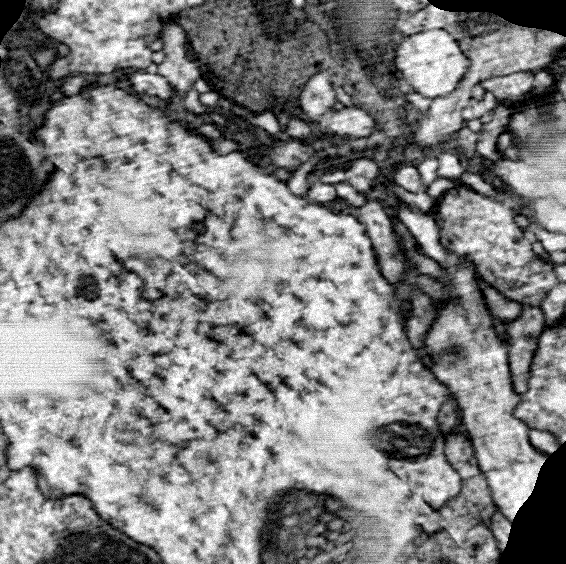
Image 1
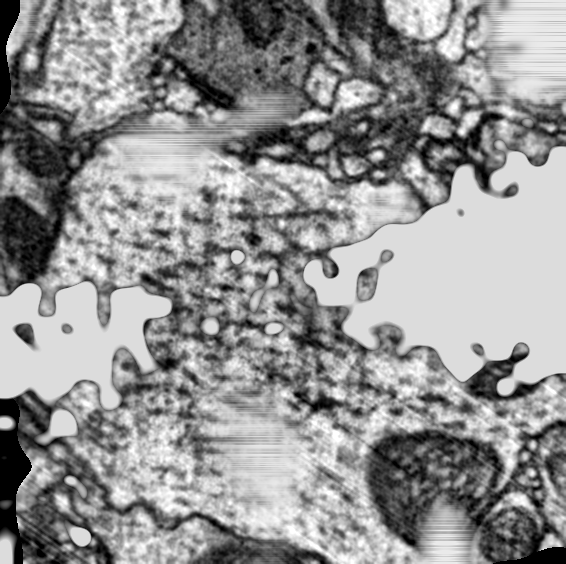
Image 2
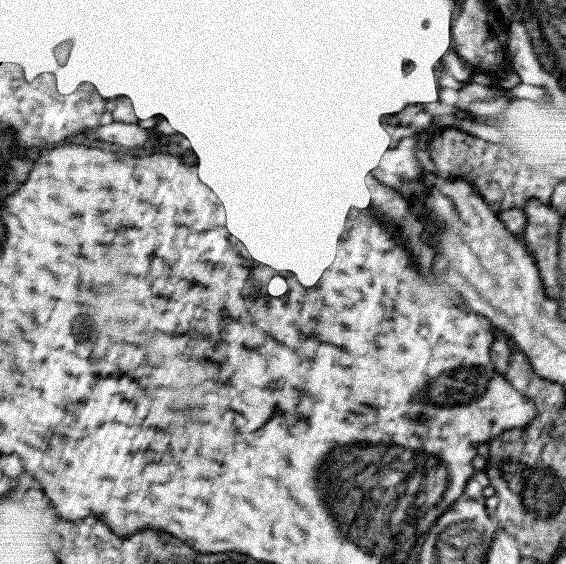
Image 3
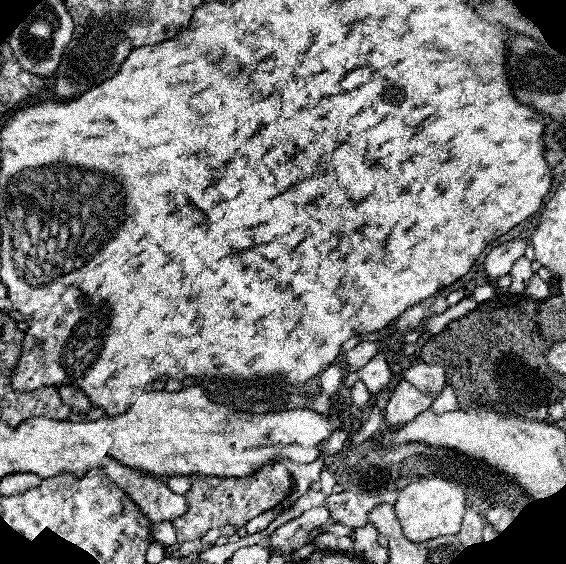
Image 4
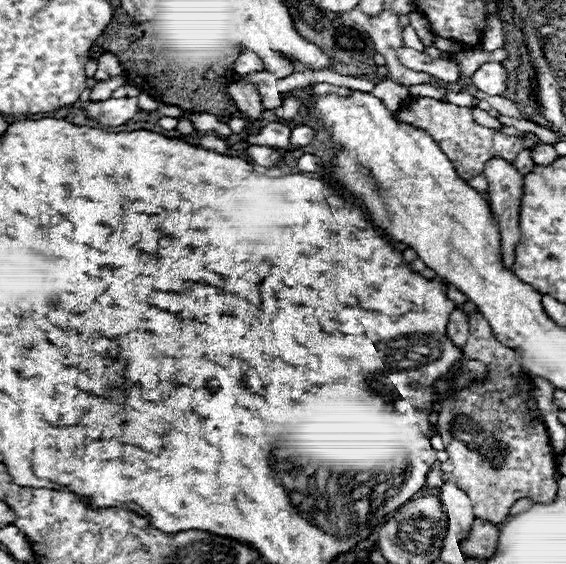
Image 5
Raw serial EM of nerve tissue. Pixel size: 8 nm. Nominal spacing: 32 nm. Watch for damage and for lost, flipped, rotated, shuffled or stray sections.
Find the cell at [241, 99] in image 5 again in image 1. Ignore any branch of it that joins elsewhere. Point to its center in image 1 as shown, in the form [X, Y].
[316, 99]

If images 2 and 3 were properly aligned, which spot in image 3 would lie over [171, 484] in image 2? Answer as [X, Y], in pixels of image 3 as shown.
[125, 497]

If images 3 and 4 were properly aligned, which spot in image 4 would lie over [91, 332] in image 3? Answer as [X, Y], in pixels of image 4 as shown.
[383, 97]

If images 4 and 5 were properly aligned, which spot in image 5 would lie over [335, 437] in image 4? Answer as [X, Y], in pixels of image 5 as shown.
[342, 96]

